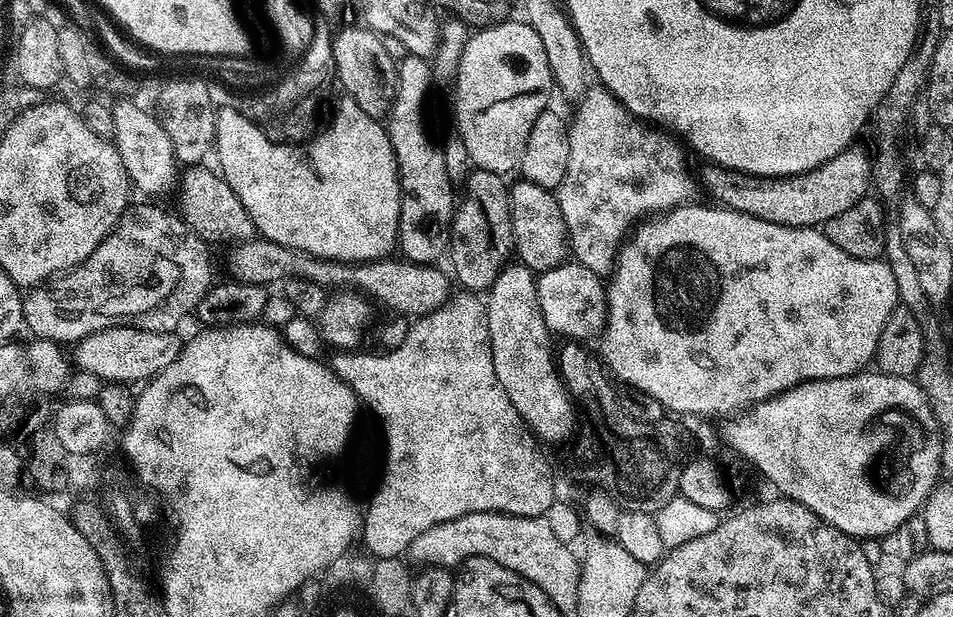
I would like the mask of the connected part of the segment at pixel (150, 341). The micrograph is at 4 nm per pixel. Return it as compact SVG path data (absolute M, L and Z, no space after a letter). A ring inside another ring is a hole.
M107 328L78 341L74 348L74 351L76 351L74 362L75 365L77 362L78 365L76 366L79 371L98 374L98 378L102 382L136 386L141 382L151 380L153 376L158 375L162 370L166 370L166 366L170 366L170 362L174 362L174 358L178 358L185 345L185 341L183 339L179 340L178 337L179 335L176 332L155 332L154 330L142 330L141 328Z

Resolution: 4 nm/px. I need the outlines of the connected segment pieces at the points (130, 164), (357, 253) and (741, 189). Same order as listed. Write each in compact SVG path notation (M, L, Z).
M127 105L116 108L114 118L114 143L122 158L122 166L126 166L131 187L141 192L141 197L156 198L163 192L168 192L178 184L178 165L176 155L170 146L170 138L164 137L164 132L157 128L152 120L134 107Z
M345 98L340 104L336 124L308 148L272 148L264 144L260 132L252 132L236 112L220 116L220 152L214 157L219 175L238 194L238 202L246 206L246 214L254 222L257 233L265 240L331 260L382 260L398 244L400 217L400 175L394 158L387 127L370 118L358 102Z
M853 146L847 148L844 152L839 152L834 158L830 158L830 162L826 162L822 166L818 166L814 170L809 172L803 172L797 176L781 176L779 178L774 176L749 176L747 172L739 172L733 168L724 168L721 164L713 164L711 162L705 163L704 169L700 172L700 184L708 191L707 199L715 202L719 207L729 208L735 212L741 212L742 214L750 214L754 218L762 218L762 222L778 222L778 226L794 226L795 228L814 228L822 226L826 222L830 222L830 218L835 218L837 214L843 214L845 210L850 210L850 206L854 206L859 200L865 199L869 195L870 185L873 183L872 178L872 160L864 152L859 152L859 147Z

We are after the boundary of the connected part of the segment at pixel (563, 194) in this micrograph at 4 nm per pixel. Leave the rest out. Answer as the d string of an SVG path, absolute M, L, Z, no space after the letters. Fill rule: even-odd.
M589 87L577 108L576 117L568 124L570 166L566 166L560 187L555 189L556 201L568 227L570 252L574 260L604 278L611 273L616 263L616 253L636 221L649 214L667 212L682 203L680 184L687 182L688 168L680 153L681 145L667 131L649 126L630 110L626 110L626 106L622 106L622 102L618 102L618 98L607 88Z

